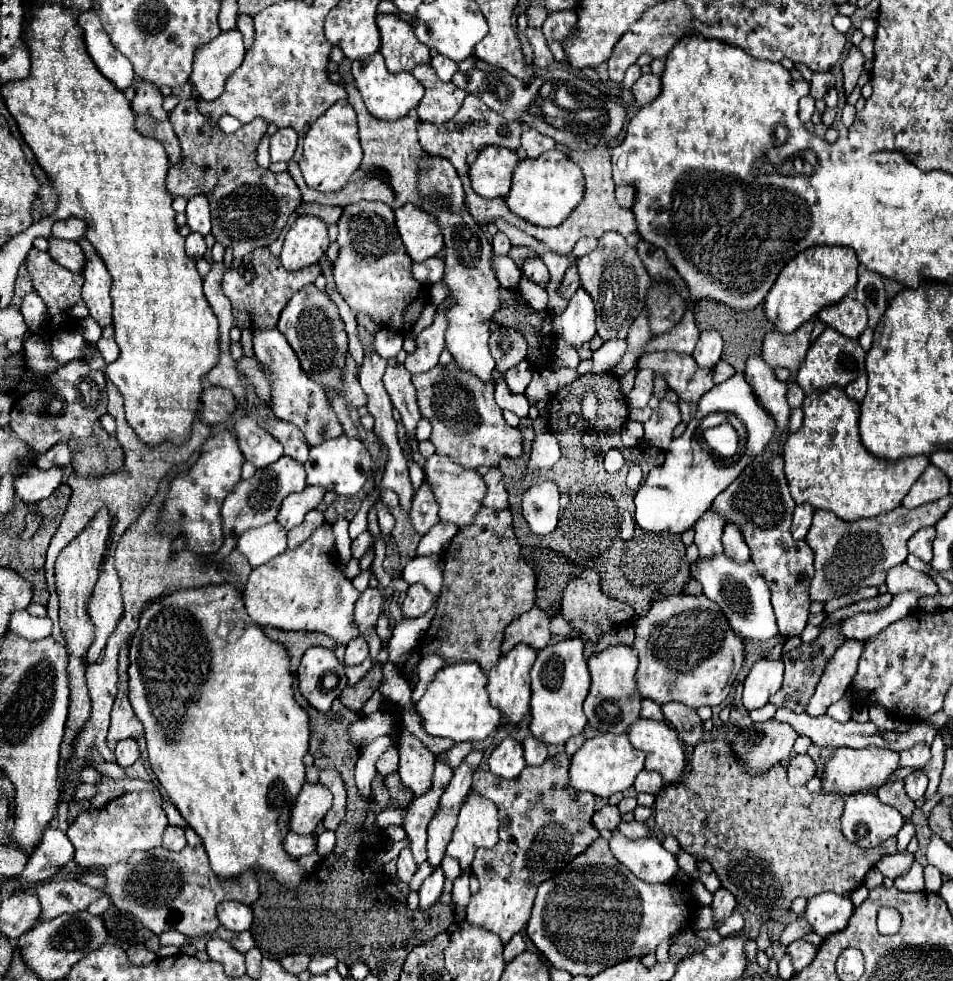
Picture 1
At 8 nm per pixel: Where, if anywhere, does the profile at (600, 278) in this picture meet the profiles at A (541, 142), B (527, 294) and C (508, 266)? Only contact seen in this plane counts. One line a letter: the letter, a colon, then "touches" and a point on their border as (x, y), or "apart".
A: apart
B: apart
C: apart

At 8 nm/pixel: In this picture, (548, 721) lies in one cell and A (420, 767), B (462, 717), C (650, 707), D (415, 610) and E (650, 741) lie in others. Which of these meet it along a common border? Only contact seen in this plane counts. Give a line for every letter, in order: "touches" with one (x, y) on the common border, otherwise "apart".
A: apart
B: apart
C: apart
D: apart
E: apart

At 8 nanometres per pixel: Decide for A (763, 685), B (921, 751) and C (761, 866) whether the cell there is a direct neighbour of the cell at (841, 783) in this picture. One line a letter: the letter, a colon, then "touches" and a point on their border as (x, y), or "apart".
A: apart
B: touches (899, 759)
C: touches (835, 792)

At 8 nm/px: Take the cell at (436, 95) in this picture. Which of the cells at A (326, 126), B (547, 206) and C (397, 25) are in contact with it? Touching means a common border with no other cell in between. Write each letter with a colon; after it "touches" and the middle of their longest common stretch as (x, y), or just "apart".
A: apart
B: apart
C: touches (419, 65)

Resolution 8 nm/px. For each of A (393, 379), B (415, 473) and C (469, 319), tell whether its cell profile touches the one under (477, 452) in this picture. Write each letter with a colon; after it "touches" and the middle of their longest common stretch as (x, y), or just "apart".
A: touches (416, 396)
B: apart
C: touches (470, 374)

